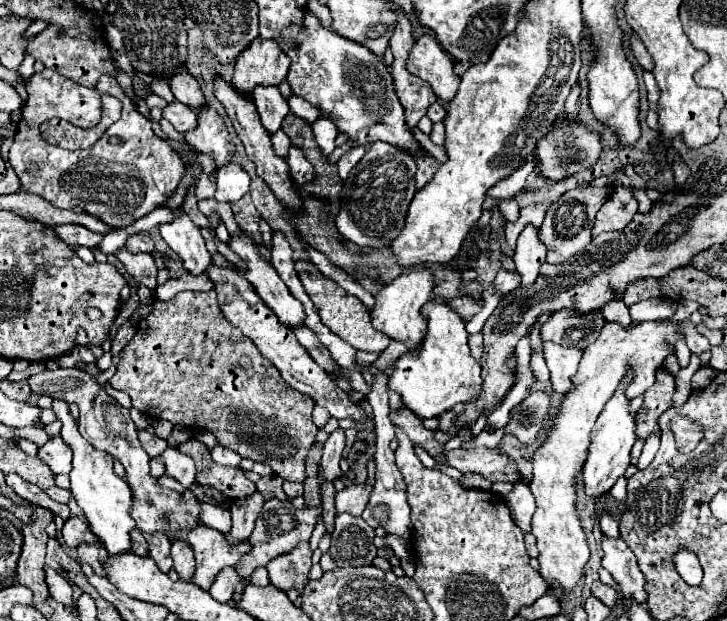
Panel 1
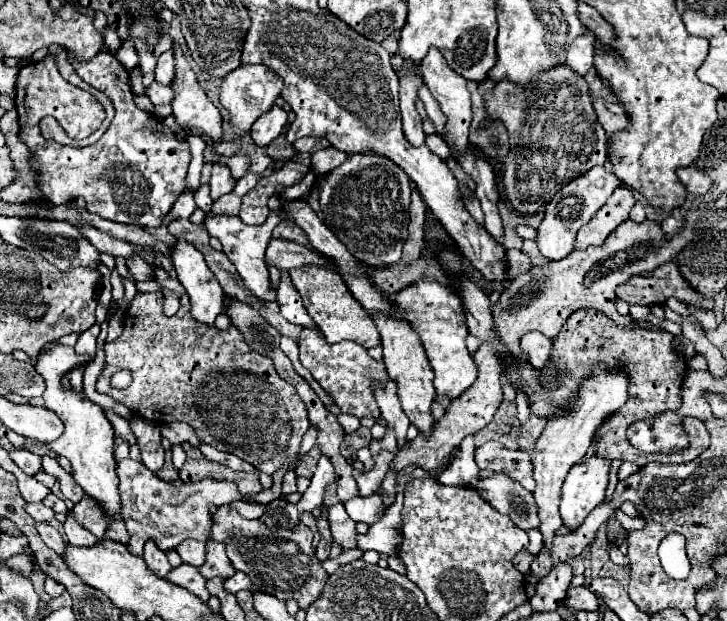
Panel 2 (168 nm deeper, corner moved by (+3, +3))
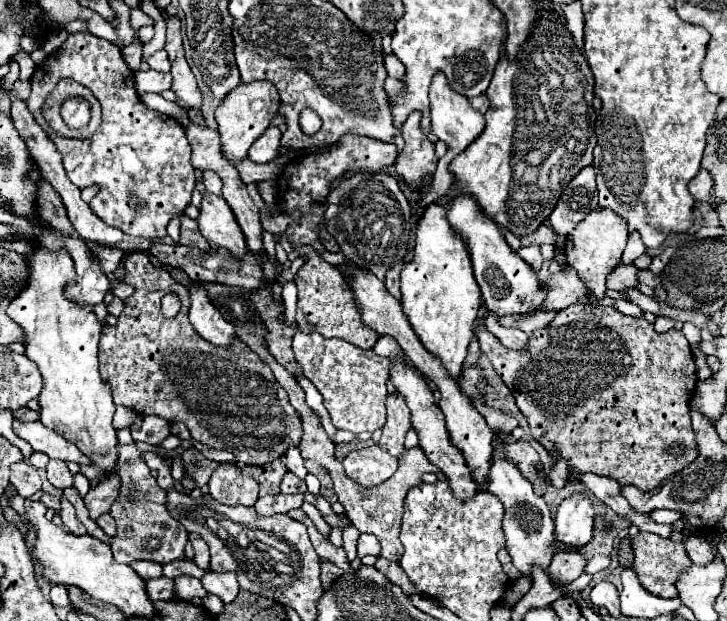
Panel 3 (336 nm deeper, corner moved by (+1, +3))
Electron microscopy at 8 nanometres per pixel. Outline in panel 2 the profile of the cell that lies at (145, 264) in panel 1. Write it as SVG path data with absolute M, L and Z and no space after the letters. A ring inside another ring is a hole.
M83 226L79 228L83 232L83 236L87 236L87 240L99 250L99 252L105 252L105 254L111 254L113 258L131 258L135 254L133 246L129 242L123 242L123 240L117 240L117 238L111 238L91 226Z

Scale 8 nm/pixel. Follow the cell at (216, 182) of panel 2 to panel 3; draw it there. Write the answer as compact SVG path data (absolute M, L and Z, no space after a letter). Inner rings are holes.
M203 172L203 186L207 192L213 192L213 194L221 194L221 180L215 172Z

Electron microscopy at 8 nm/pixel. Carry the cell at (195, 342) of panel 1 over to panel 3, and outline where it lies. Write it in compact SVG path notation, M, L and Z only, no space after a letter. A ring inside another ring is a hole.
M129 252L129 254L125 256L125 260L123 260L123 266L125 266L125 278L123 278L123 282L129 284L129 286L133 286L135 292L133 292L127 300L123 300L125 308L123 308L123 312L119 314L117 324L115 324L115 326L109 326L109 328L103 328L101 340L99 340L99 372L101 372L101 378L111 384L115 404L127 406L127 408L135 410L137 414L157 414L157 416L165 418L169 424L173 424L173 422L183 422L183 424L187 424L193 440L203 442L203 444L207 444L207 446L211 446L211 448L217 448L217 450L229 450L229 452L235 456L235 460L237 460L239 466L249 466L249 464L261 466L261 464L265 464L265 462L271 462L271 460L281 458L289 446L297 446L299 440L301 440L301 418L299 418L297 410L289 404L287 392L285 392L285 390L281 388L281 384L275 380L275 376L273 376L273 372L269 370L269 366L267 366L265 362L261 362L259 356L257 356L255 352L251 352L241 340L235 340L235 342L233 342L233 348L215 348L213 344L209 344L207 340L203 340L203 338L193 330L193 326L191 326L191 322L189 322L189 318L187 318L187 312L189 312L189 290L185 290L185 286L177 284L163 266L153 264L153 262L147 258L145 252ZM169 292L171 292L171 294L177 294L179 300L181 300L181 310L179 310L179 314L177 314L175 318L165 318L165 316L161 314L161 298L163 298L165 294L169 294Z

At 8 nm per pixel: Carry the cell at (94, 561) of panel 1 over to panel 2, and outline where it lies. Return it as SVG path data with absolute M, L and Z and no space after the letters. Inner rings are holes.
M71 512L67 514L67 522L65 522L65 534L67 534L67 542L71 546L95 546L99 542L99 538L95 538L91 532L87 532L83 526L79 526Z

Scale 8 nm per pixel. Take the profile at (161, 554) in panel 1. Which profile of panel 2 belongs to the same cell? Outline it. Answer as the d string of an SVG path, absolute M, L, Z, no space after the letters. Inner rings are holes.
M149 540L149 542L145 544L143 558L145 558L145 564L149 566L149 570L151 570L155 576L165 578L165 576L169 574L171 566L169 566L169 562L167 562L167 554L165 554L163 550L155 548L155 542L153 542L153 540Z

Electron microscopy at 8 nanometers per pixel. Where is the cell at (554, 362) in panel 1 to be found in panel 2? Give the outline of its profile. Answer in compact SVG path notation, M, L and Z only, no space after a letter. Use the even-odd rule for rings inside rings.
M529 332L521 338L521 348L529 356L533 368L543 368L551 362L551 340L541 332Z

